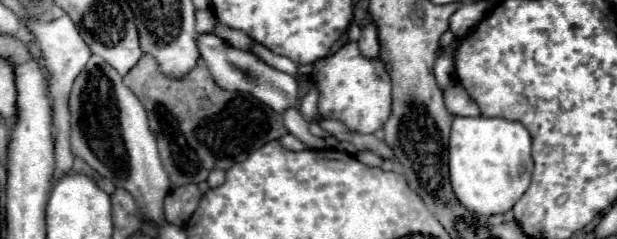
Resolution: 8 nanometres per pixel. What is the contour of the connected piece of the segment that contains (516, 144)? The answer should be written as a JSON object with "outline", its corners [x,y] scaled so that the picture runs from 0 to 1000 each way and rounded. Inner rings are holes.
{"outline":[[[739,485],[733,510],[729,552],[729,661],[726,661],[726,711],[733,753],[733,795],[739,803],[739,828],[759,887],[771,887],[775,904],[797,904],[797,895],[817,895],[823,887],[843,820],[856,795],[865,678],[862,678],[862,586],[856,544],[843,510],[827,510],[817,494],[746,494]]]}

